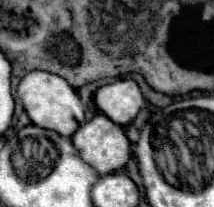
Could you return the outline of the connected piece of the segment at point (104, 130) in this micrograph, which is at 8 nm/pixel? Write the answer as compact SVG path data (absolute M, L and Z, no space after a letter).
M103 113L95 115L73 133L73 145L81 159L97 169L99 175L123 169L131 157L131 143L125 137L125 129L109 121Z

